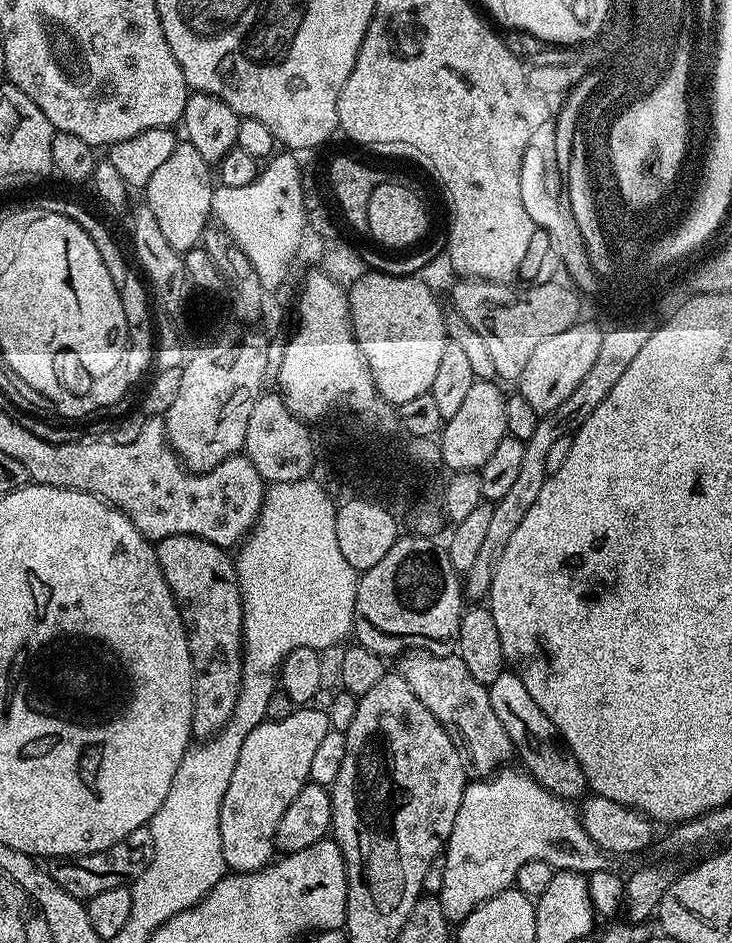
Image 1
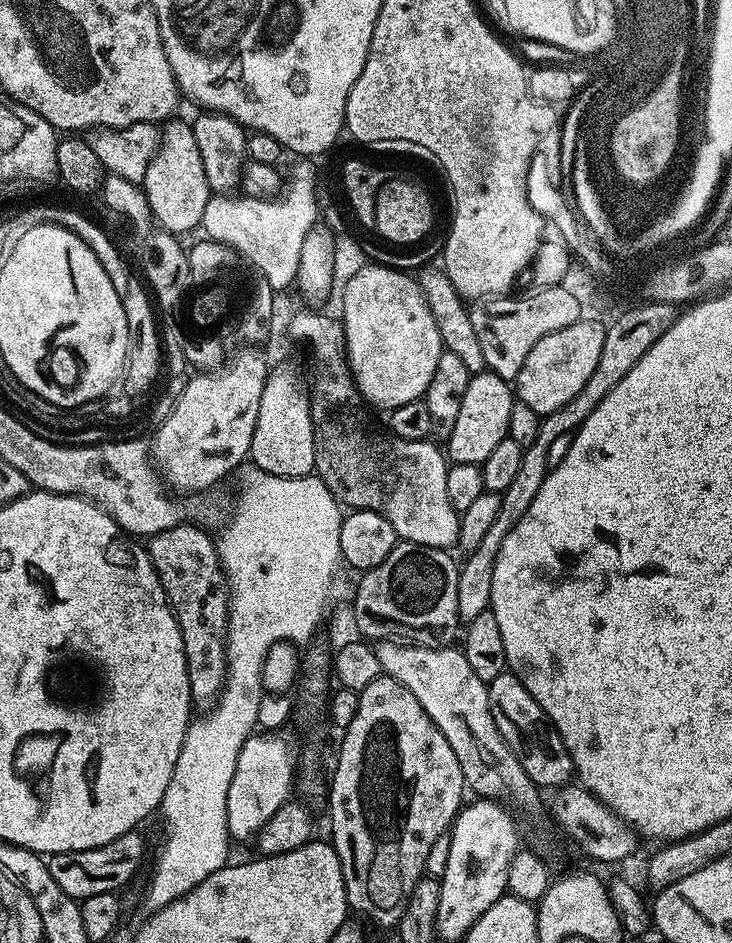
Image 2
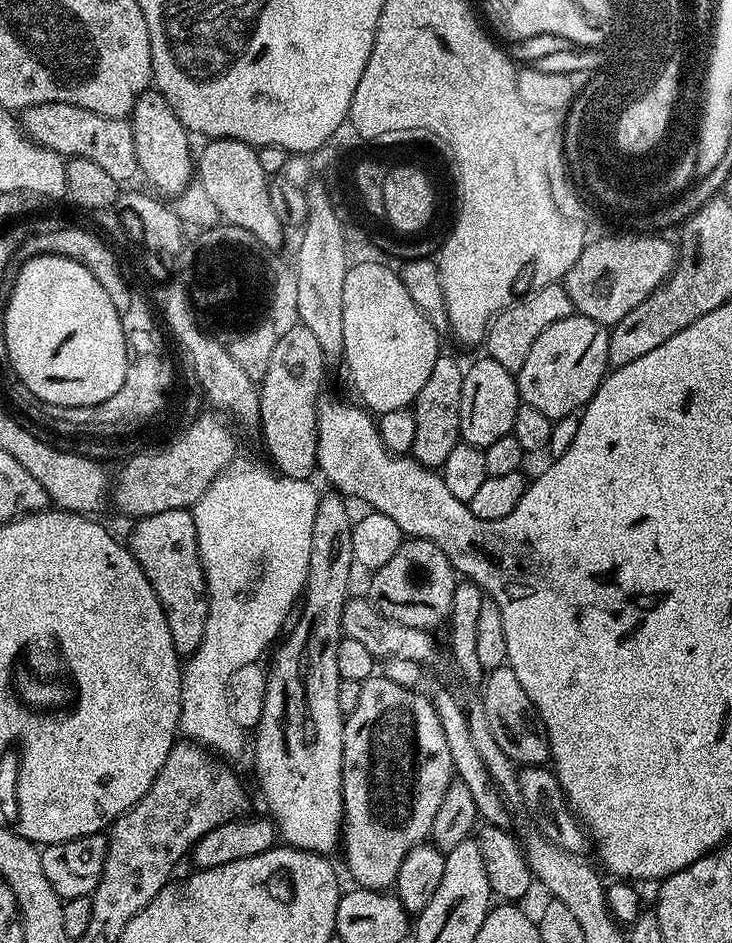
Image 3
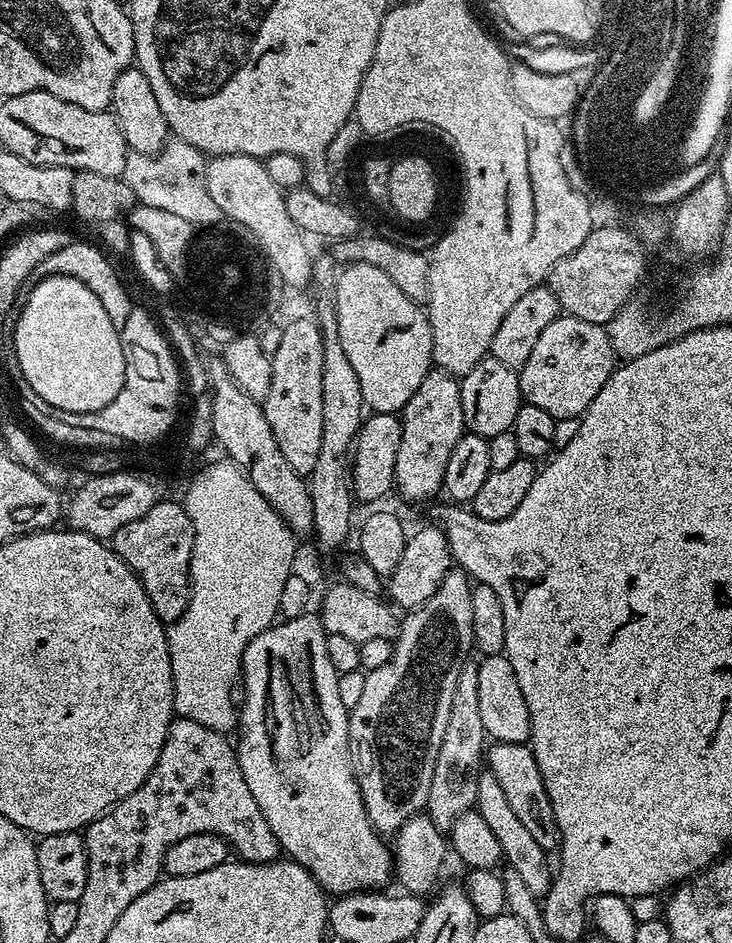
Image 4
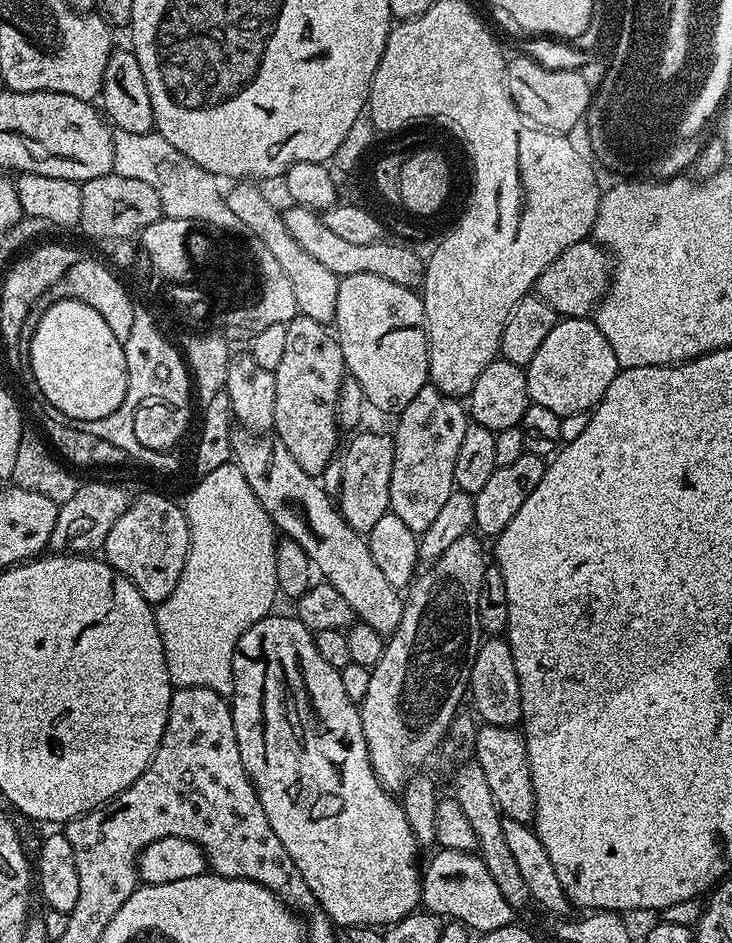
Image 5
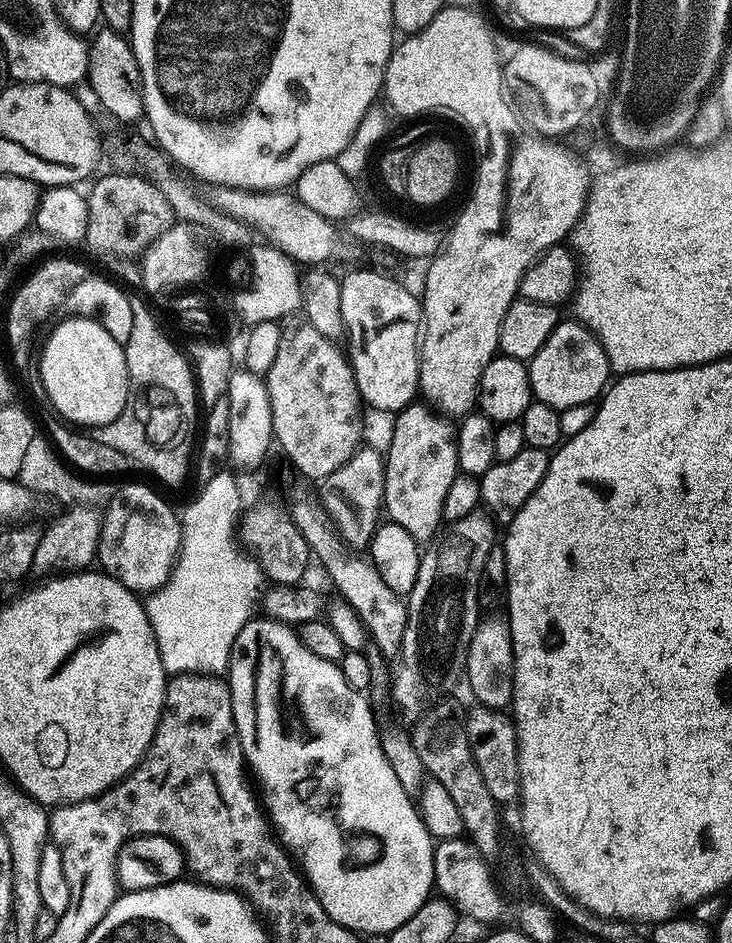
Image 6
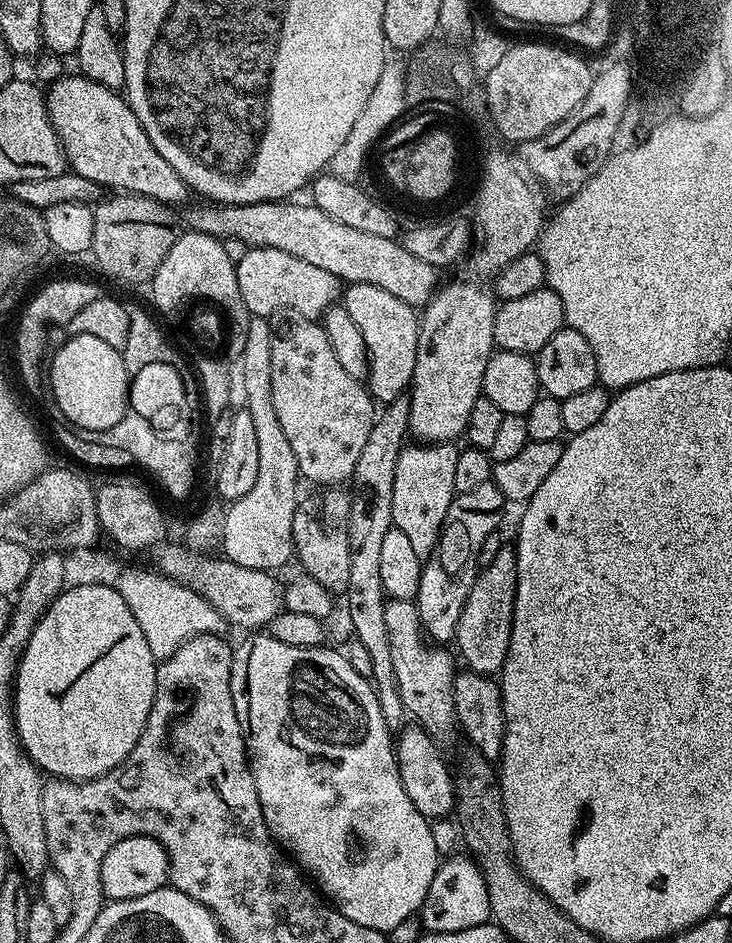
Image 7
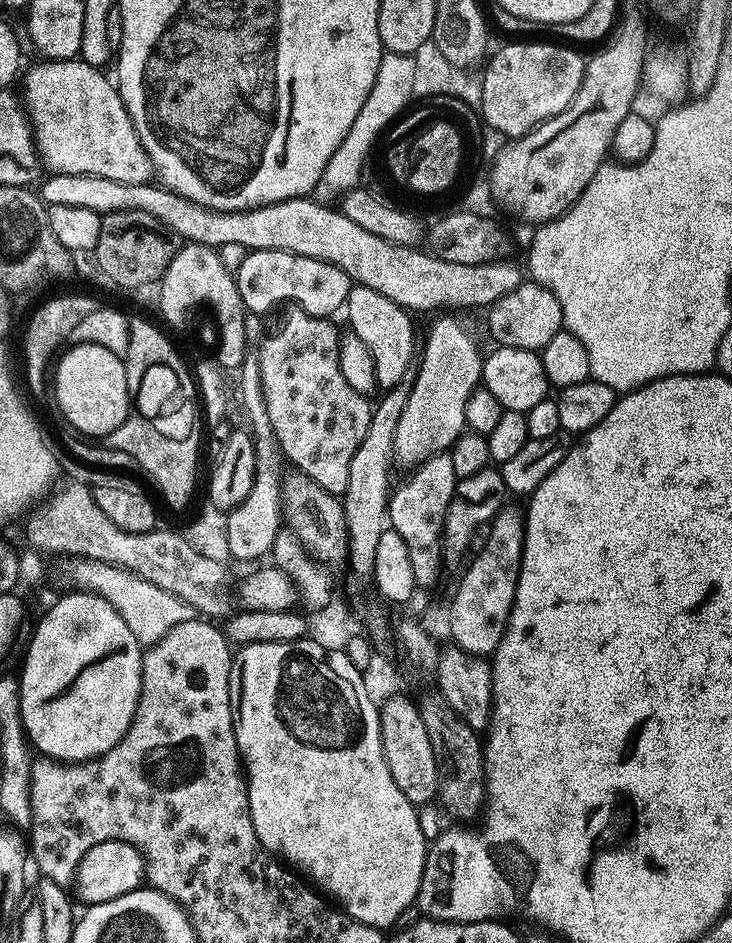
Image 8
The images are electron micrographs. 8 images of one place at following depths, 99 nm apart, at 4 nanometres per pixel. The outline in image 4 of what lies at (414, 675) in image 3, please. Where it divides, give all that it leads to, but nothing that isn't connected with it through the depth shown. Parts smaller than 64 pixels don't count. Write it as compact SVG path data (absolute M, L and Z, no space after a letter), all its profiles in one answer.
M487 770L481 771L478 778L478 798L476 799L475 809L482 814L486 826L490 827L499 845L502 846L505 863L516 874L521 875L532 894L538 898L543 897L551 888L554 874L552 866L548 864L549 855L527 831L527 827L515 817L514 810L511 809L510 802L507 801L506 794L503 793L502 786L498 783L498 778Z

